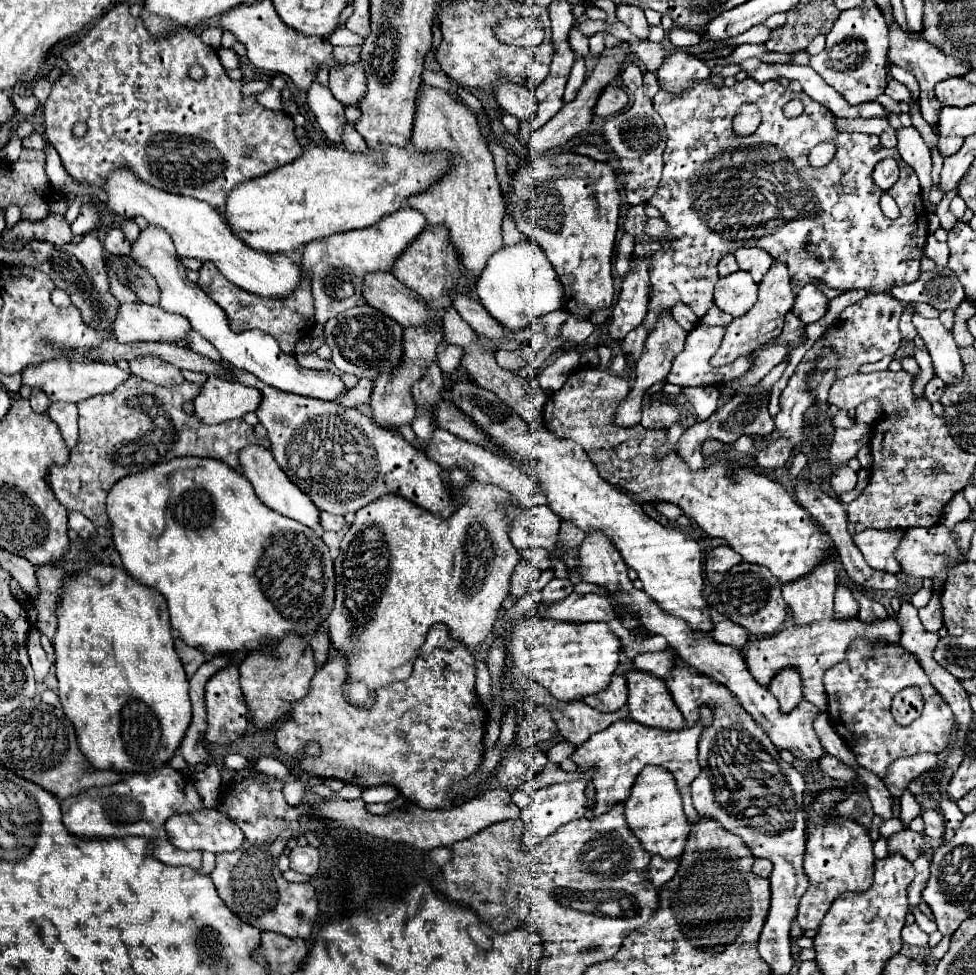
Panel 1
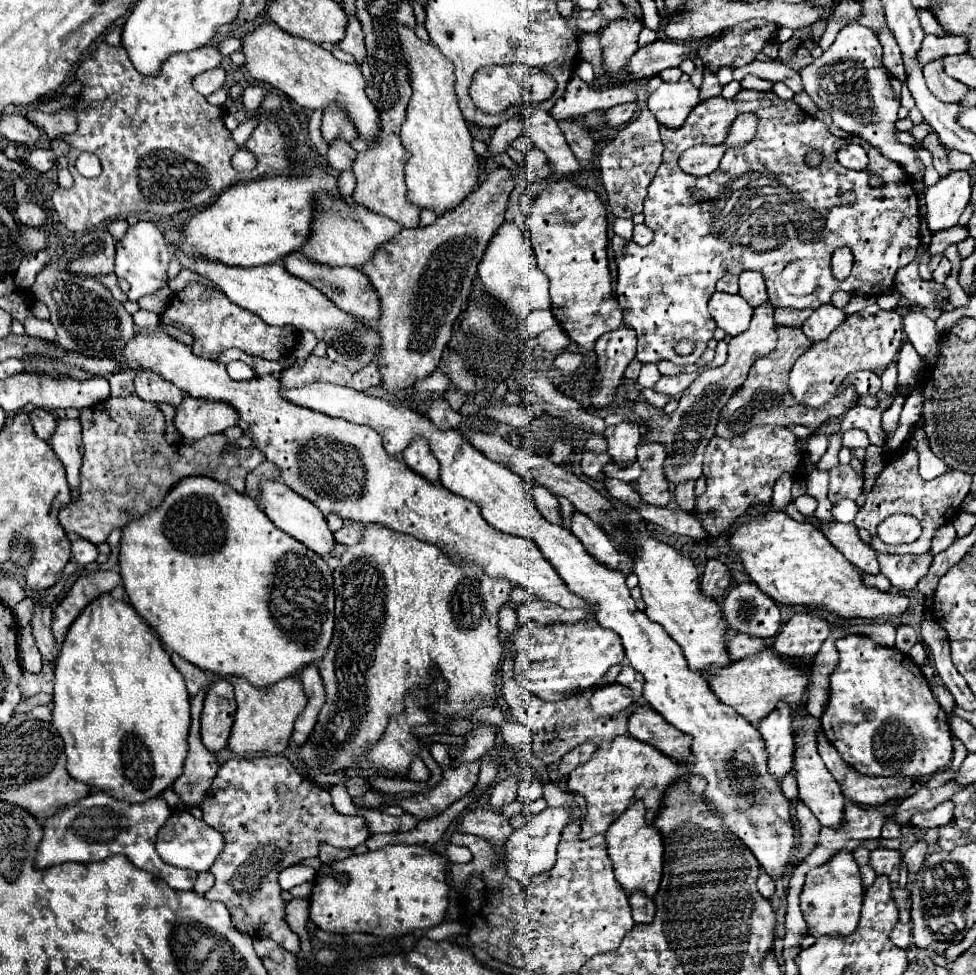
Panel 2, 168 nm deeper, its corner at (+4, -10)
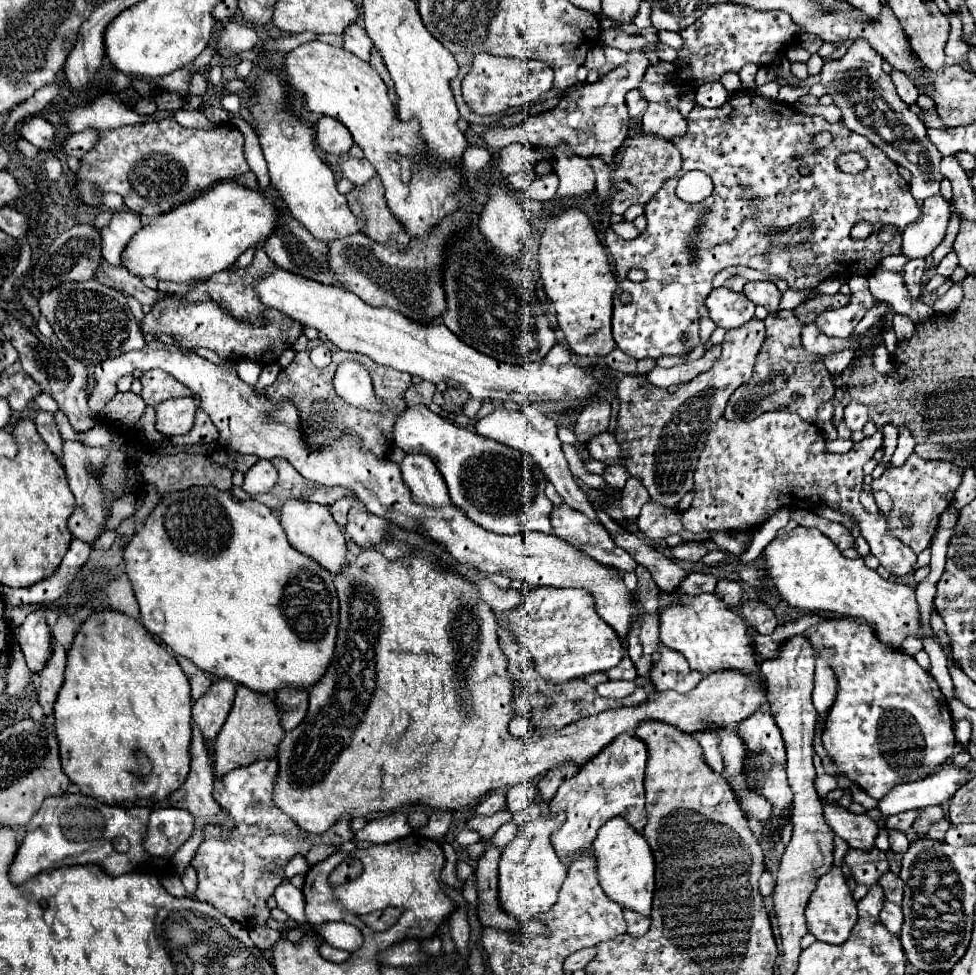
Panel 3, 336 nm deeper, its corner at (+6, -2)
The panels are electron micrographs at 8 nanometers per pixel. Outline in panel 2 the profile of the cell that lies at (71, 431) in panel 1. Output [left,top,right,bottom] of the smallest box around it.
[51,419,83,499]

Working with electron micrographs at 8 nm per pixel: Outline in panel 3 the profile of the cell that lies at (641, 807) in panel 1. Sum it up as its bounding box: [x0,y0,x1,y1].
[591,819,655,915]

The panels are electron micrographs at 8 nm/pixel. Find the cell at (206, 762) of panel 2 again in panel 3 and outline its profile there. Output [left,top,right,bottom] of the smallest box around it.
[169,725,235,829]

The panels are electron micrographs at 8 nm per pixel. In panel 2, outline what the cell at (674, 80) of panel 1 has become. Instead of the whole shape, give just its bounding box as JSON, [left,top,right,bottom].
[647,81,699,129]

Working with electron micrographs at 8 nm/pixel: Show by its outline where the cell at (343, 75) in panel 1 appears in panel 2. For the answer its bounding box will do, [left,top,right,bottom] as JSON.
[321,105,357,145]

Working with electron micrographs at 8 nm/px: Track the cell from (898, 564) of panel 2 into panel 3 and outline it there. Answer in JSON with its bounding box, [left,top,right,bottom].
[681,413,917,577]

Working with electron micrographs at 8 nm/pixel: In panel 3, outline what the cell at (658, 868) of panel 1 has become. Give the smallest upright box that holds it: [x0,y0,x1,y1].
[625,909,651,937]

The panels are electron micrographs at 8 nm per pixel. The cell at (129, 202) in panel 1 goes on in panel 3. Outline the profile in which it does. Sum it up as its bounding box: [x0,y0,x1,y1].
[255,267,599,409]

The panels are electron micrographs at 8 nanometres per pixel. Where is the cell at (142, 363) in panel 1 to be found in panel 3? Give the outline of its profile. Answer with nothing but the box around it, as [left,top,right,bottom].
[139,369,191,407]

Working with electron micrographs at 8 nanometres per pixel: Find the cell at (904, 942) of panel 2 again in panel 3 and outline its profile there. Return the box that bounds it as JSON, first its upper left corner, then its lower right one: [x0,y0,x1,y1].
[881,903,903,935]

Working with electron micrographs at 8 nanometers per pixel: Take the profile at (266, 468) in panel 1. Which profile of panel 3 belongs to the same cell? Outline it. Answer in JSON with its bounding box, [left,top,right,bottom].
[279,499,347,575]

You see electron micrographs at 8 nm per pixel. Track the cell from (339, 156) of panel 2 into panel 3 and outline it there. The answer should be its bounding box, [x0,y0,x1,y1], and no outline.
[339,153,375,185]

